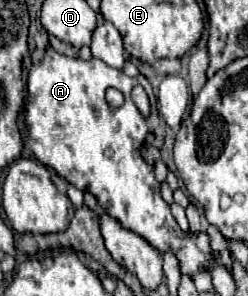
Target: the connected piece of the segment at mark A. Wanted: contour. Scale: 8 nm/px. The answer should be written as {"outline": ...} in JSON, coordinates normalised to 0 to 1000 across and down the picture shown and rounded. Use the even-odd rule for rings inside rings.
{"outline":[[[194,152],[169,206],[129,220],[113,247],[97,416],[121,443],[121,503],[153,544],[226,571],[226,584],[298,632],[379,652],[395,686],[460,740],[508,774],[581,794],[645,855],[677,834],[702,841],[734,922],[782,929],[798,909],[847,902],[855,875],[839,875],[839,861],[855,861],[855,841],[839,794],[734,794],[677,686],[645,659],[621,564],[565,524],[589,456],[645,416],[629,328],[589,260],[524,267],[403,199],[331,206],[323,193],[266,193]],[[540,287],[573,287],[605,328],[613,375],[597,402],[581,402],[532,348],[524,307]],[[435,294],[500,307],[508,341],[492,361],[460,368],[427,348],[419,314]]]}

